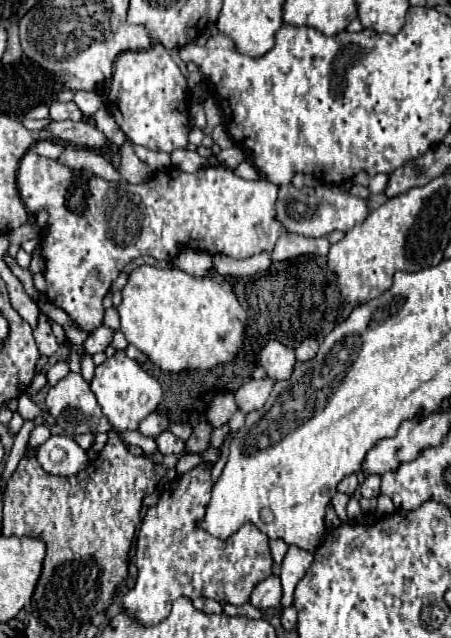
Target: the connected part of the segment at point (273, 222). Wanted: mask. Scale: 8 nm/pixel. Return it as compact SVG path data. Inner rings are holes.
M27 151L17 171L17 187L27 211L37 215L41 209L47 209L49 213L47 233L41 237L47 301L63 309L71 317L71 321L75 321L85 333L91 333L93 329L103 325L103 297L109 293L113 279L123 271L129 261L143 255L161 261L173 261L181 249L201 249L209 251L211 255L245 259L263 251L271 251L275 247L275 241L285 233L285 227L277 221L275 211L277 185L267 179L245 181L223 165L207 165L197 173L185 173L175 167L167 167L163 171L157 171L149 181L131 185L123 179L105 181L83 169L71 169L61 165L57 159L47 159L33 151ZM79 181L85 183L89 195L85 195L83 211L73 211L67 205L67 197Z

